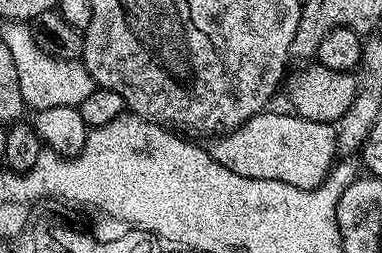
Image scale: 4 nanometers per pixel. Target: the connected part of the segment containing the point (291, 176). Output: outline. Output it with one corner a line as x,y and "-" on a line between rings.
262,111
249,120
249,124
234,129
228,134
229,157
227,164
235,175
247,175
247,179
279,179
283,183
291,183
291,187
300,189
319,189
325,184
334,168
333,156
339,153
337,147
336,128
328,121
308,121
292,112
269,113

